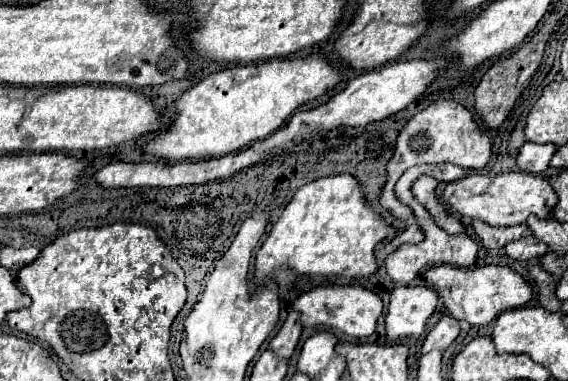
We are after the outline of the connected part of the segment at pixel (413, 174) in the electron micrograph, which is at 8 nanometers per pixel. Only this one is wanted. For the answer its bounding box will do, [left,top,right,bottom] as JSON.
[384,163,476,285]

